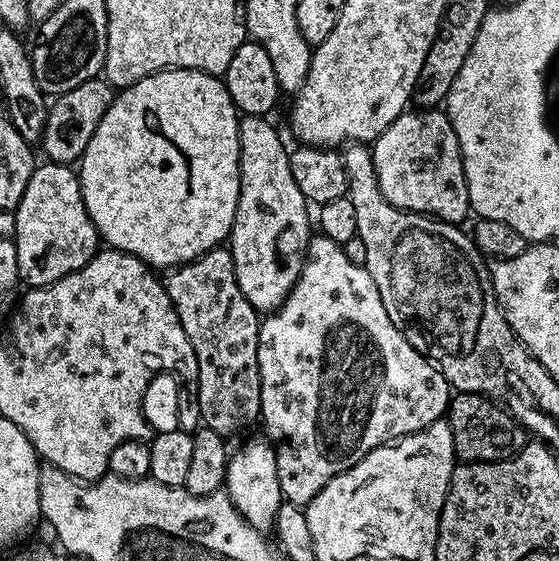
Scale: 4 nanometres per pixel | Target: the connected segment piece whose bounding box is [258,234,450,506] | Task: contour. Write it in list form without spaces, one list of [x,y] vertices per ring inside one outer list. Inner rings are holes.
[[[319,234],[313,235],[308,241],[308,251],[300,277],[290,290],[290,294],[275,312],[267,313],[261,319],[258,334],[258,370],[260,371],[260,420],[262,425],[264,424],[263,431],[267,439],[272,441],[272,446],[276,449],[278,486],[281,497],[289,504],[306,506],[314,498],[314,494],[318,494],[318,490],[322,490],[322,486],[330,482],[330,478],[350,470],[350,466],[366,458],[370,450],[414,434],[441,419],[448,411],[450,385],[447,378],[436,369],[436,365],[423,352],[412,345],[411,339],[404,335],[398,325],[390,322],[390,314],[386,314],[386,306],[382,306],[382,294],[378,294],[378,286],[374,286],[374,278],[370,278],[368,269],[362,264],[350,262],[341,245]]]

